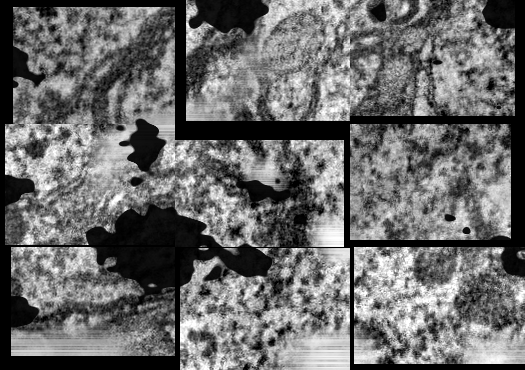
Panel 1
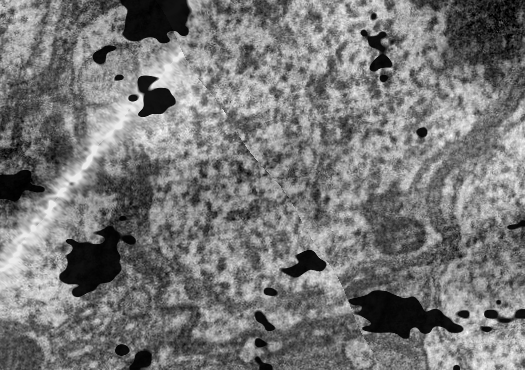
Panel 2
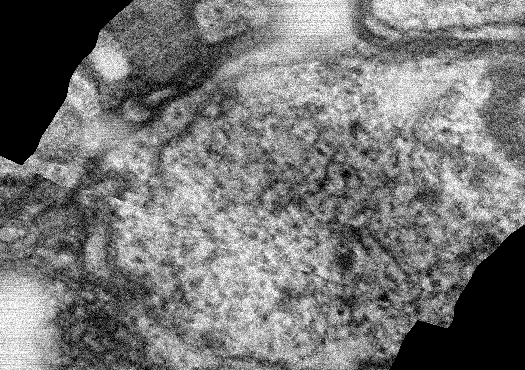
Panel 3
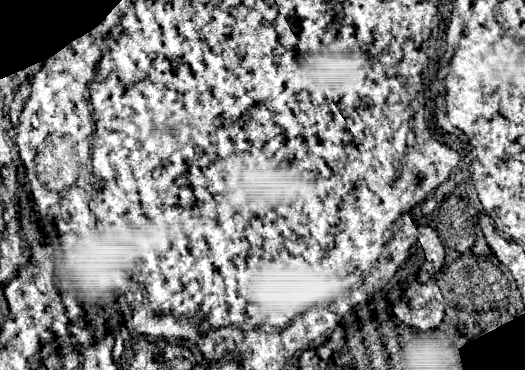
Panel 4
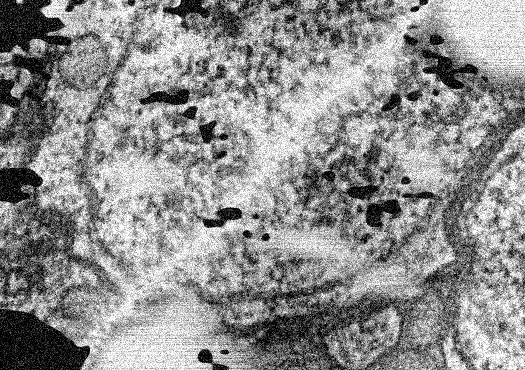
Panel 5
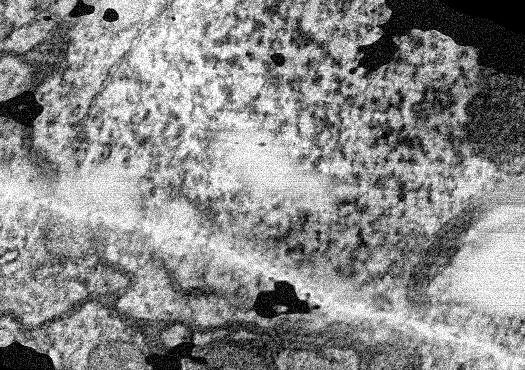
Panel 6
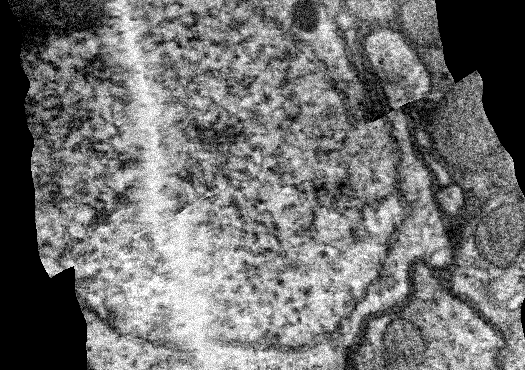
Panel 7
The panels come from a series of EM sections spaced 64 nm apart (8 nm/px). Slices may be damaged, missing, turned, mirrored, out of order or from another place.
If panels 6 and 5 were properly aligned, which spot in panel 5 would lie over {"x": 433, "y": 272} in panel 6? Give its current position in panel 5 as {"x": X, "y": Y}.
{"x": 469, "y": 212}

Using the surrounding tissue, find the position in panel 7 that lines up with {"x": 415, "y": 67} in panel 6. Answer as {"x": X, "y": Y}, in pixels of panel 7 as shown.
{"x": 81, "y": 100}

